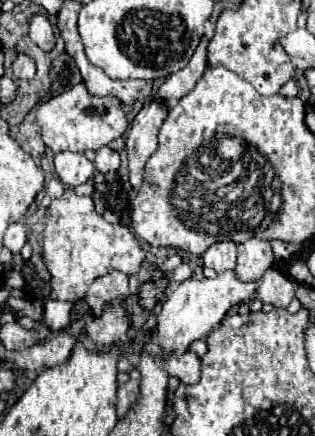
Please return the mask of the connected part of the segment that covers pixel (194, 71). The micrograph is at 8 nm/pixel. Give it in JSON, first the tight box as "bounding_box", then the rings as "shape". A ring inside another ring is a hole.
{"bounding_box":[158,37,208,105],"shape":[[[204,37],[200,41],[196,53],[192,55],[190,63],[184,69],[180,69],[174,75],[170,75],[170,79],[166,79],[160,85],[158,97],[162,97],[162,101],[166,101],[166,105],[172,105],[172,103],[180,101],[202,79],[202,73],[208,67],[208,63],[206,63],[206,47],[208,47],[208,39]]]}

